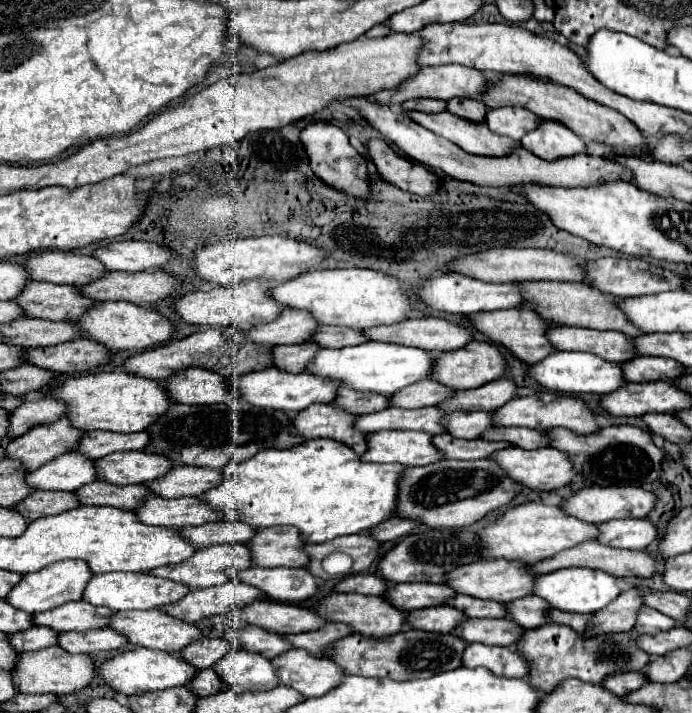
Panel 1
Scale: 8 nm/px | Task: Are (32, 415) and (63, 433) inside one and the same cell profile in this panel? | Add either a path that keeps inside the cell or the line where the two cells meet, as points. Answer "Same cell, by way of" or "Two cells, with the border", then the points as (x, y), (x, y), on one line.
Two cells, with the border (6, 441), (21, 437), (26, 431), (30, 431), (32, 427), (49, 425), (64, 416)

